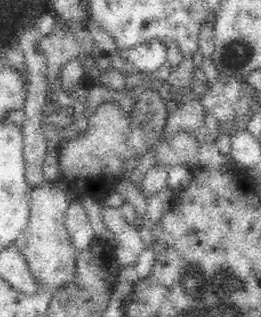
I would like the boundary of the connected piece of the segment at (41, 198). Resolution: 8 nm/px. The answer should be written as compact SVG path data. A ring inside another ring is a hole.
M42 179L38 185L28 187L26 195L28 195L28 205L30 205L30 219L24 233L16 239L16 247L24 253L32 273L40 281L54 285L54 289L60 289L64 287L66 281L76 277L74 265L76 265L76 255L78 255L64 227L64 213L68 209L66 191L60 189L56 181Z

